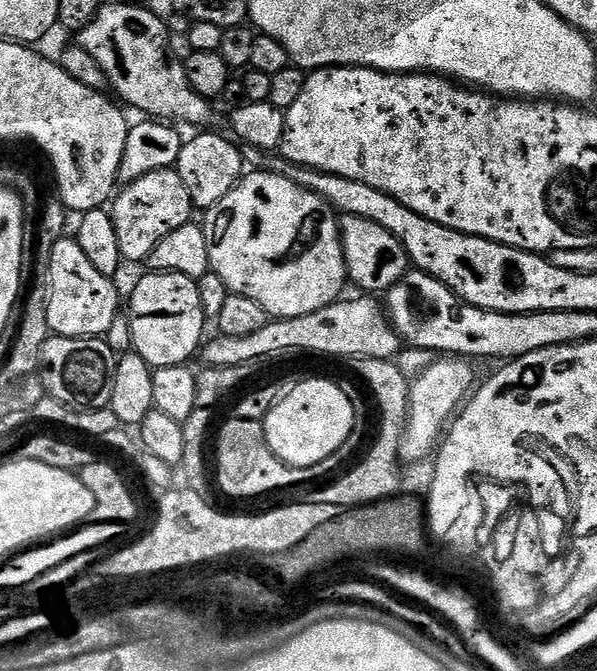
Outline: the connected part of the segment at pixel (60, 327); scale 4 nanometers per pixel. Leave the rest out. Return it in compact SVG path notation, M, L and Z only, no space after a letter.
M74 238L59 240L50 254L46 272L50 285L49 333L83 340L107 337L112 323L122 312L120 292L109 277L98 274L98 269L90 263L90 258L86 258L80 243Z

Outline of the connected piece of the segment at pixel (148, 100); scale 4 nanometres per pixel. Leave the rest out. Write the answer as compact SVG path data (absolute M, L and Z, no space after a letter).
M105 3L98 15L94 18L94 22L90 22L90 26L86 26L83 30L78 33L78 44L79 47L82 47L88 51L90 54L90 58L94 58L94 62L98 62L98 66L102 66L102 70L104 71L104 78L105 81L110 85L112 84L112 88L114 91L117 92L115 95L119 97L121 101L129 109L137 108L138 111L144 112L140 113L143 114L145 117L148 118L159 118L161 121L164 122L177 122L176 120L181 120L184 124L204 124L200 126L208 126L208 124L212 120L212 107L214 107L213 101L207 100L204 96L199 96L198 93L192 89L190 86L190 82L186 78L186 70L184 69L184 60L181 57L176 57L174 53L168 49L168 28L166 25L163 24L162 21L159 20L158 17L155 16L154 13L151 12L148 8L139 8L136 4L108 4Z

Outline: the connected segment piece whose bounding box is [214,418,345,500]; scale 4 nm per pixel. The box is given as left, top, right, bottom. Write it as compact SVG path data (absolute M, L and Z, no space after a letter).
M229 418L221 426L220 437L216 440L214 480L216 484L220 483L220 488L226 495L233 496L236 500L264 496L267 492L280 494L285 488L312 486L317 482L324 482L335 477L341 471L340 463L343 462L344 455L343 451L338 451L330 454L330 458L326 458L321 464L315 464L309 468L292 468L286 462L279 460L270 450L261 421Z

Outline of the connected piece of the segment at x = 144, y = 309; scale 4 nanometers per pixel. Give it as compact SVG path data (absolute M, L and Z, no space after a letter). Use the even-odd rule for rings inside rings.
M149 271L147 275L137 282L132 301L126 304L126 315L134 334L133 349L154 370L188 364L191 356L201 351L205 339L206 317L202 298L198 298L198 283L177 272Z

